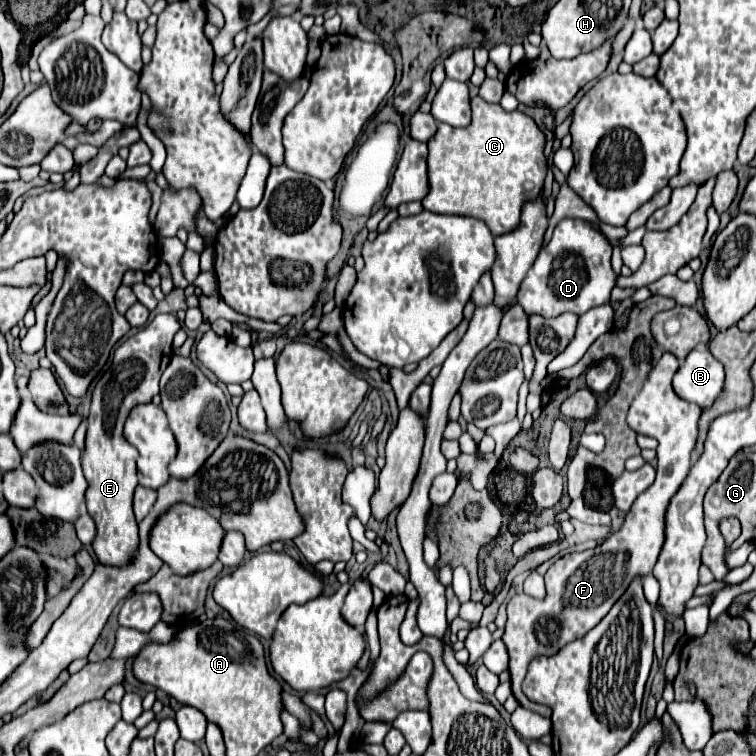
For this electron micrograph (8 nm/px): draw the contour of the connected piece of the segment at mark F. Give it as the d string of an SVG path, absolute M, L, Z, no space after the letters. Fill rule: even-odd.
M664 352L658 364L642 382L626 416L626 422L634 432L658 440L654 484L636 498L630 512L626 514L622 528L612 532L600 546L586 552L566 554L550 566L550 570L544 574L546 596L542 600L518 592L506 604L508 620L502 642L506 644L510 656L508 670L512 680L512 694L522 708L532 710L544 718L550 718L552 710L548 706L528 702L528 698L524 698L520 690L524 674L528 670L528 662L536 656L552 656L558 652L558 648L576 638L582 638L588 630L592 630L624 594L636 574L646 576L648 572L652 572L662 550L666 508L670 504L670 498L688 476L692 446L696 444L696 420L700 418L700 408L696 404L684 402L672 390L672 374L676 372L676 366L678 358Z

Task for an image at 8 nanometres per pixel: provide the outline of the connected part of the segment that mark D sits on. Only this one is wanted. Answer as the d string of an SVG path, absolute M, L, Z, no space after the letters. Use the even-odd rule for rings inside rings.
M562 218L552 234L552 240L538 252L528 276L520 284L516 302L528 314L554 318L564 312L584 314L590 308L610 302L610 292L616 286L618 274L610 264L612 246L590 222L576 218Z

